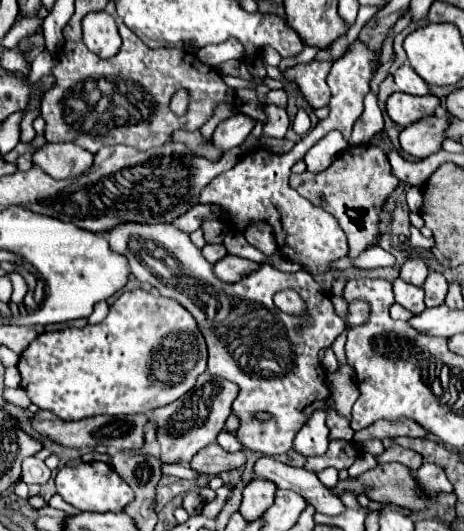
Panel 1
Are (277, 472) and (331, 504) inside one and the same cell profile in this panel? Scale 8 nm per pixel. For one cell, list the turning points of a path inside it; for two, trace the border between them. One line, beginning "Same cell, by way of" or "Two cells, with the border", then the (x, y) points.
Same cell, by way of (304, 491)

